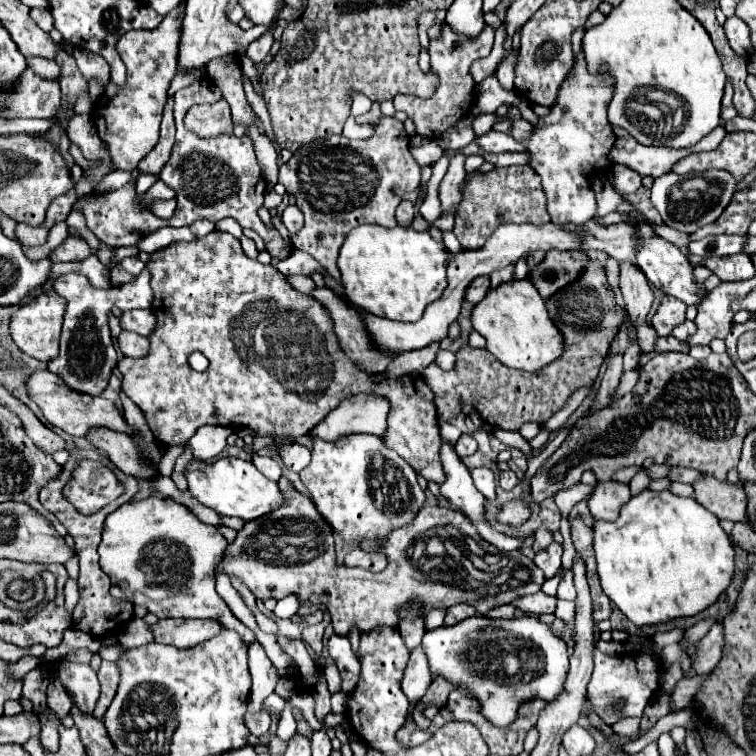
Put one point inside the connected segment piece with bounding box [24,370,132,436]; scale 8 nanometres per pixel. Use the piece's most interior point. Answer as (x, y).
(75, 413)

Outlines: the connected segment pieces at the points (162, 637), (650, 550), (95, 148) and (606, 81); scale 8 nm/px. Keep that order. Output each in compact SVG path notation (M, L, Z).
M164 618L150 626L154 640L160 644L172 644L178 648L190 648L206 642L224 630L220 622L198 618Z
M642 490L622 504L614 522L594 520L592 530L602 590L628 616L628 620L638 626L668 622L680 616L694 616L718 600L734 574L734 548L728 534L720 528L720 520L714 518L714 514L710 514L698 500L680 498L670 494L670 490Z
M90 112L88 114L74 114L74 118L70 118L70 122L68 122L66 132L68 132L70 142L76 144L82 150L82 154L84 154L86 160L96 160L96 158L102 160L100 168L96 168L96 170L84 170L86 174L92 176L94 186L96 186L98 180L106 172L110 172L112 168L110 168L110 154L106 150L102 150L102 140L98 138L98 132L94 130L94 122L90 118Z
M578 56L574 78L570 82L564 80L560 86L558 100L552 106L552 112L544 118L540 118L538 128L534 128L534 134L526 142L516 142L512 136L490 130L482 136L474 138L474 144L480 146L484 152L500 154L500 152L530 152L530 166L540 174L542 188L548 198L548 212L554 224L566 224L566 222L586 222L596 214L596 200L594 192L590 188L588 176L596 176L604 172L612 162L626 164L640 176L652 176L658 178L666 172L670 172L672 164L684 158L686 154L700 152L700 150L714 150L726 136L726 130L722 126L714 128L708 136L704 136L694 148L690 150L676 150L668 146L644 146L636 142L626 130L620 130L618 126L612 126L606 118L606 104L610 102L610 88L612 80L608 76L592 76L586 70L584 56Z

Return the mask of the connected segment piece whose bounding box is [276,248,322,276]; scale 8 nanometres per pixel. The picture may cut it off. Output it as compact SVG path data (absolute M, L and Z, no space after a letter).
M292 248L292 254L286 260L280 260L276 264L276 268L282 274L286 274L286 276L292 276L292 274L308 274L310 276L314 270L322 272L322 268L318 266L318 262L310 254L302 252L298 248Z

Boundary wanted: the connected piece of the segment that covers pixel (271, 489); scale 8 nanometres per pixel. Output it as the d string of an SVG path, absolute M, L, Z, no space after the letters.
M234 456L218 458L216 462L210 462L210 464L202 462L198 458L192 458L186 464L184 476L188 480L190 494L198 502L202 502L204 506L208 506L220 514L226 514L226 516L240 516L244 520L254 520L262 514L276 510L284 502L276 482L272 482L264 474L260 474L252 462L240 460Z

